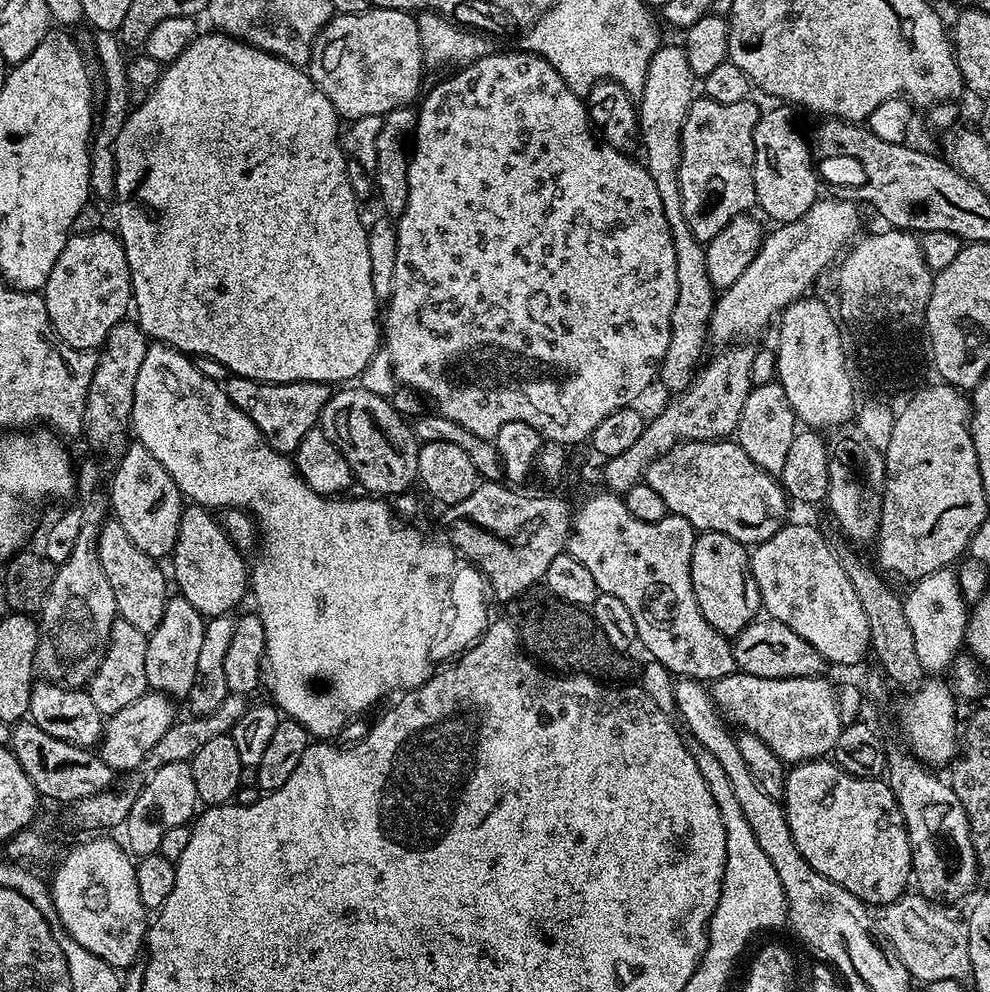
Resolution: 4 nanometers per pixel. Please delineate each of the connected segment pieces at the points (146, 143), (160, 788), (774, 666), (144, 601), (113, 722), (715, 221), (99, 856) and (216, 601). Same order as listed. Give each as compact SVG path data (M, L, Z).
M208 30L208 33L197 35L192 40L190 46L182 52L177 60L173 60L161 71L158 86L145 100L135 105L128 113L125 125L122 126L120 135L117 138L116 153L116 190L114 203L116 202L116 224L120 241L126 250L126 262L132 275L132 300L134 301L134 319L144 331L145 336L161 344L169 344L191 357L209 356L222 366L228 368L229 373L242 378L250 378L258 382L267 384L289 384L290 382L316 382L329 386L340 386L345 382L355 381L366 370L366 366L372 357L377 355L382 344L382 324L378 319L378 301L374 294L374 282L370 278L370 246L368 245L368 228L360 221L360 208L354 190L350 186L348 177L349 157L342 147L342 124L336 115L334 106L330 98L316 85L311 76L303 67L286 62L269 52L263 52L260 48L255 48L249 44L244 44L241 40L234 39L233 36L226 36L222 32Z
M170 762L158 769L154 775L147 777L141 788L127 820L122 825L122 833L128 839L126 848L133 857L154 856L162 846L162 837L166 830L174 826L188 824L197 815L198 801L194 774L189 762Z
M757 618L744 627L734 638L732 645L736 667L754 678L798 678L799 676L820 676L826 661L806 638L798 638L790 626L771 618Z
M114 518L105 519L100 527L98 538L98 558L102 562L102 571L110 582L110 590L114 590L114 602L119 619L130 622L130 626L152 632L162 622L162 614L166 610L166 602L170 598L168 584L164 581L161 565L151 556L142 554L134 542L130 542L130 534Z
M147 691L138 702L126 706L126 710L118 710L114 715L107 717L103 725L103 736L98 743L98 753L106 766L116 774L127 774L139 769L140 764L162 742L166 730L176 723L178 713L171 699L160 692Z
M707 98L693 99L690 110L686 114L686 122L682 126L682 166L680 167L680 189L682 190L682 210L686 214L686 222L694 234L701 242L713 240L734 218L751 213L756 204L756 191L754 190L754 178L752 177L752 167L754 166L754 126L760 121L762 108L752 104L751 99L742 102L714 102Z
M84 838L64 856L64 861L50 876L52 901L56 911L58 924L74 942L90 954L102 958L114 969L127 970L141 959L146 948L146 937L150 932L150 916L144 907L142 898L138 898L138 878L133 857L123 847L120 848L112 840L96 840L100 838Z
M188 506L181 511L180 525L178 526L178 538L170 557L172 572L176 575L176 584L179 595L194 606L204 617L226 616L240 604L240 599L246 596L250 588L250 568L245 557L236 549L232 539L224 533L224 527L219 519L209 509L203 506Z

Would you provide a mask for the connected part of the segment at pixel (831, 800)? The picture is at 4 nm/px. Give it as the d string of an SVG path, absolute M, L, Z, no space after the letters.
M828 758L806 760L788 768L782 803L794 846L798 846L802 858L806 858L806 862L810 862L818 874L830 878L830 882L838 882L838 886L850 890L850 894L869 906L889 904L904 895L914 876L912 847L896 795L883 779L858 778Z

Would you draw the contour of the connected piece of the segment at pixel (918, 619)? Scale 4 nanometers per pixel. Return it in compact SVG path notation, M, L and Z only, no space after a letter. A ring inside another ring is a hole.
M951 567L940 568L934 574L926 574L921 580L915 581L912 588L903 597L906 622L910 622L910 631L914 633L914 650L918 653L918 662L922 662L925 673L940 674L940 671L951 669L958 653L965 647L964 634L968 629L970 615L969 603L964 599L959 588L959 578Z

